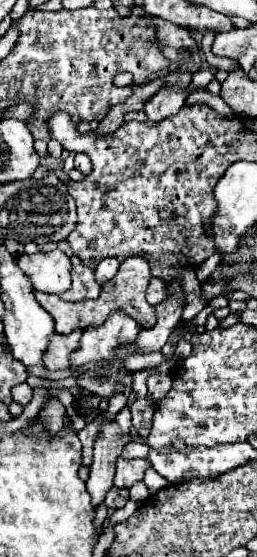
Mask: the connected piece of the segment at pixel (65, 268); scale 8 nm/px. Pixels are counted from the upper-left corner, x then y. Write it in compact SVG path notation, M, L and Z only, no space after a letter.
M59 248L47 254L19 254L17 266L29 276L35 290L63 294L71 288L71 258Z

